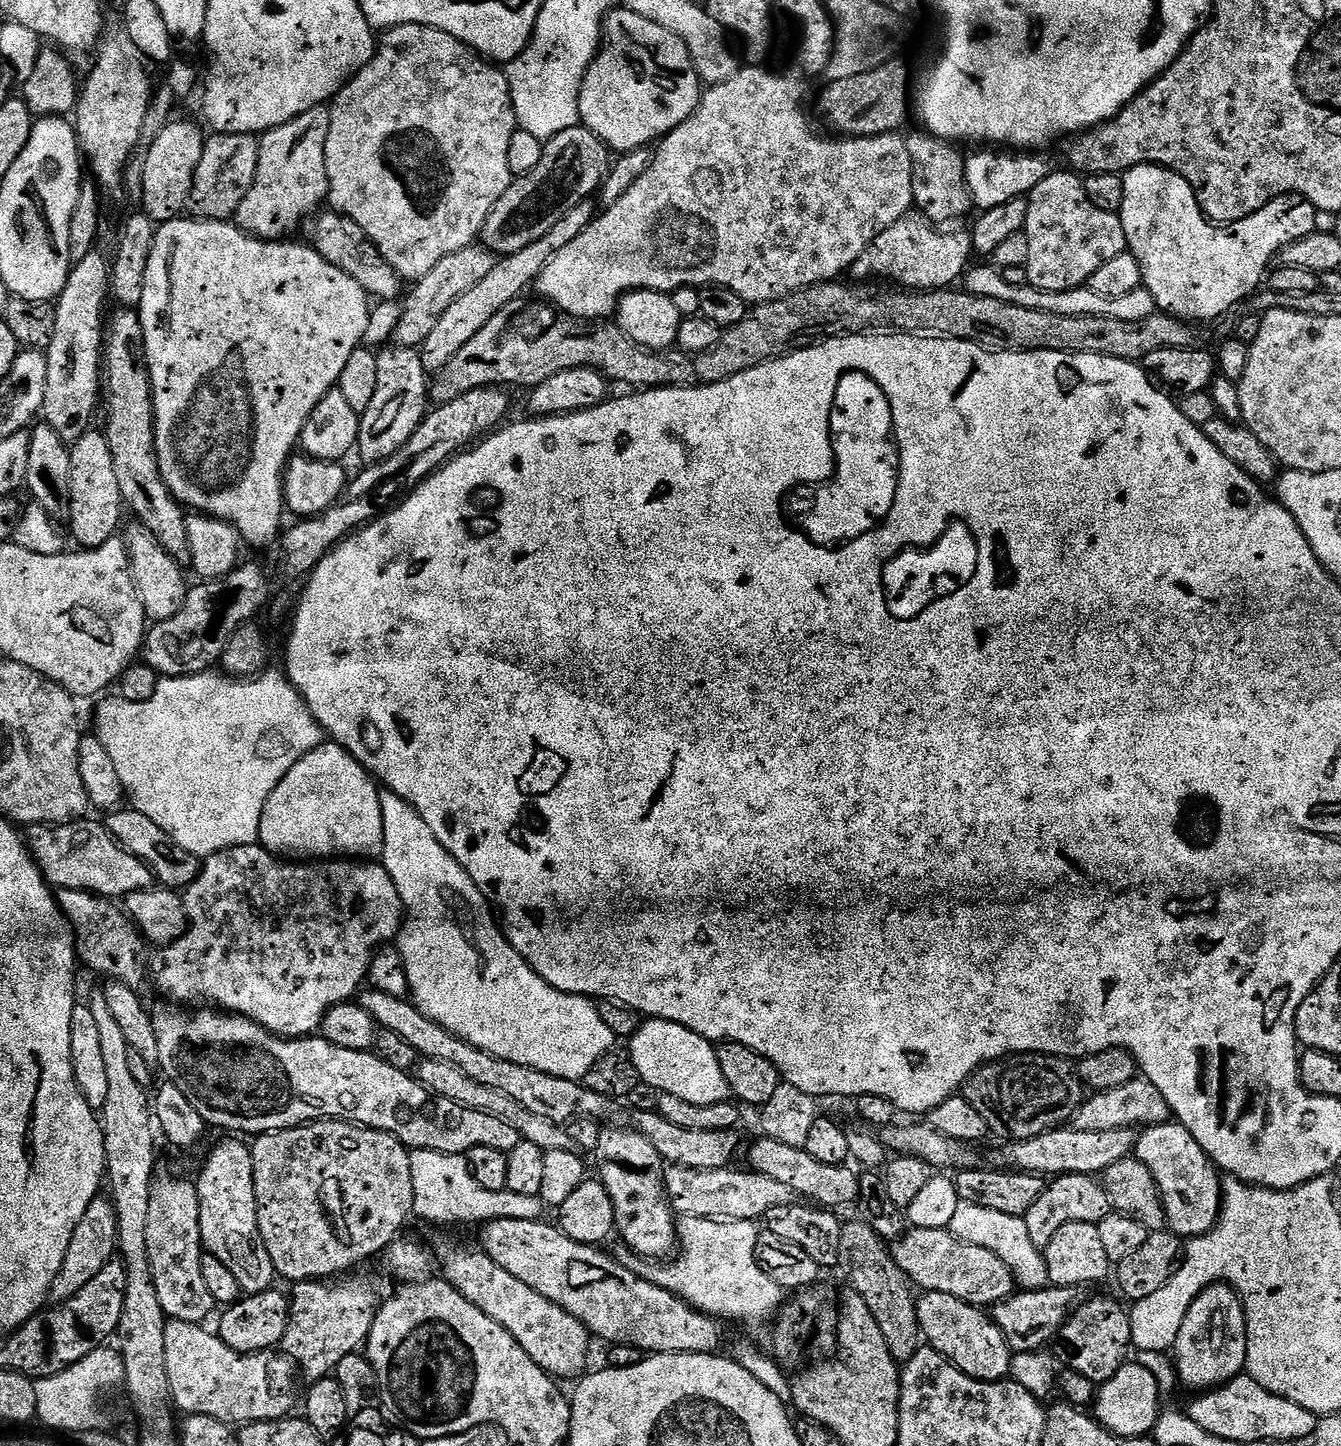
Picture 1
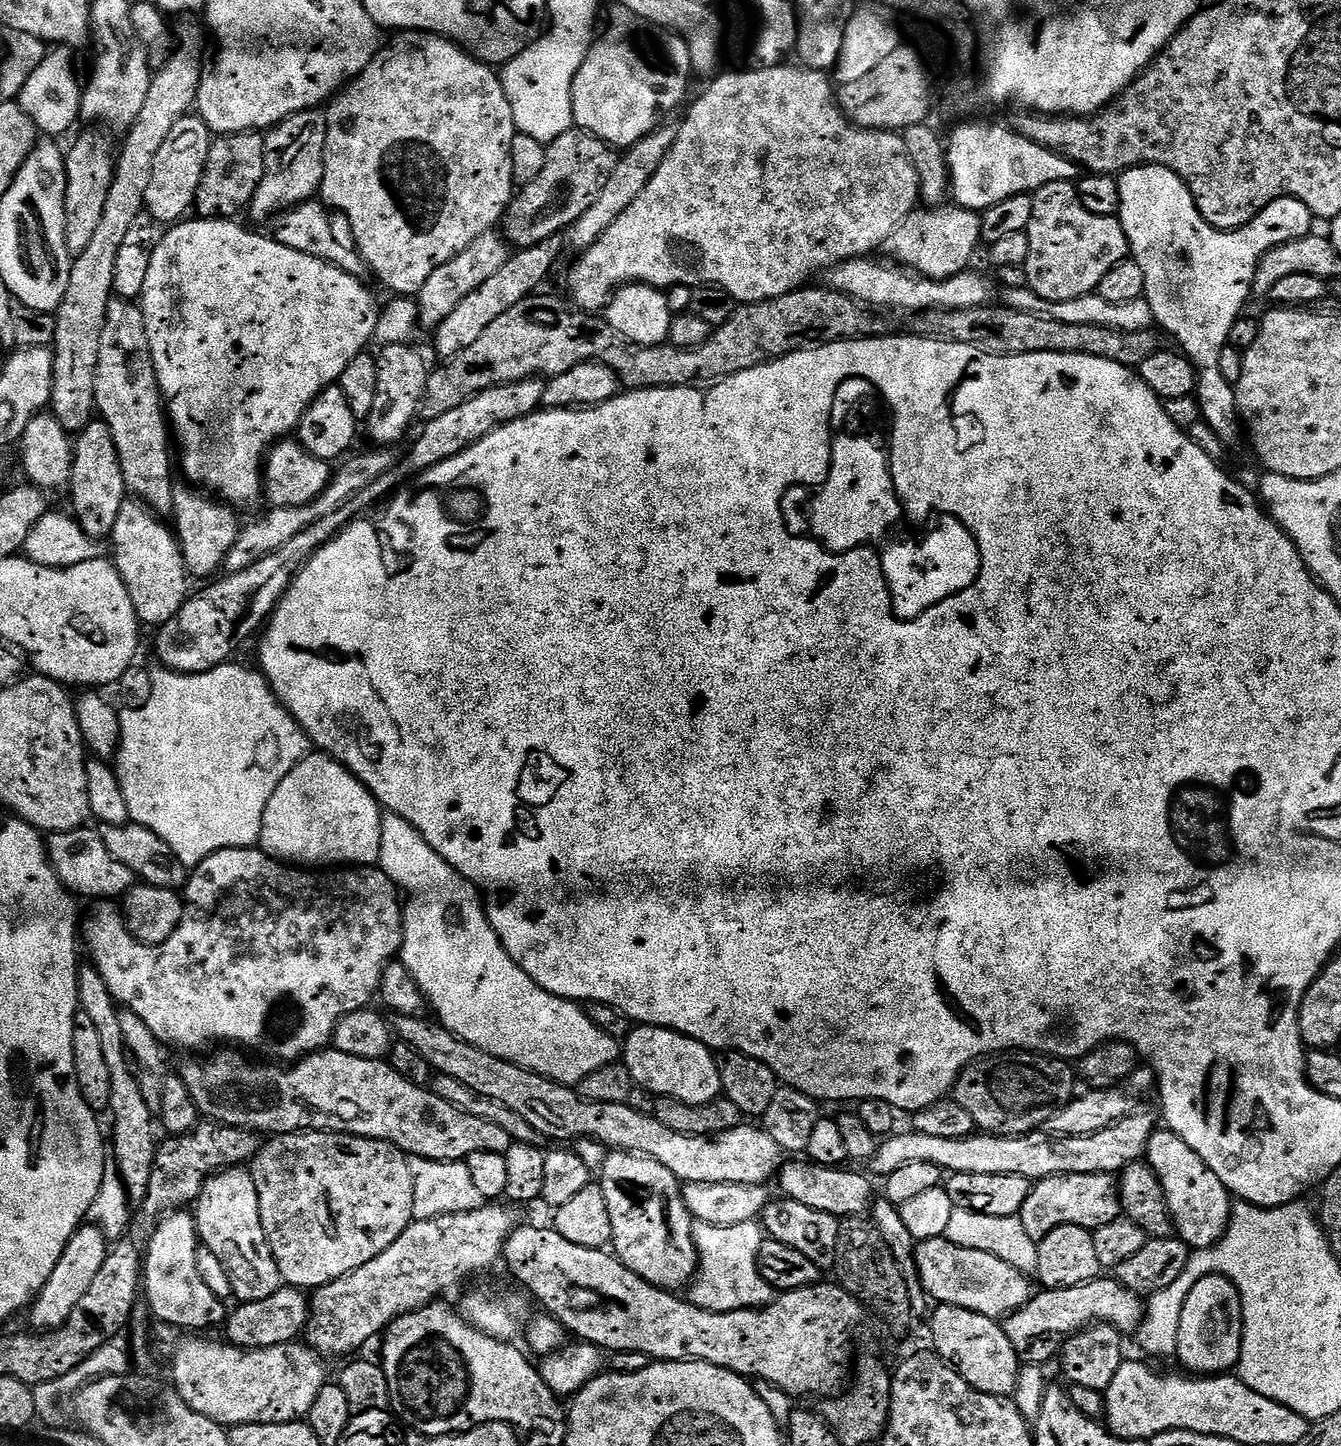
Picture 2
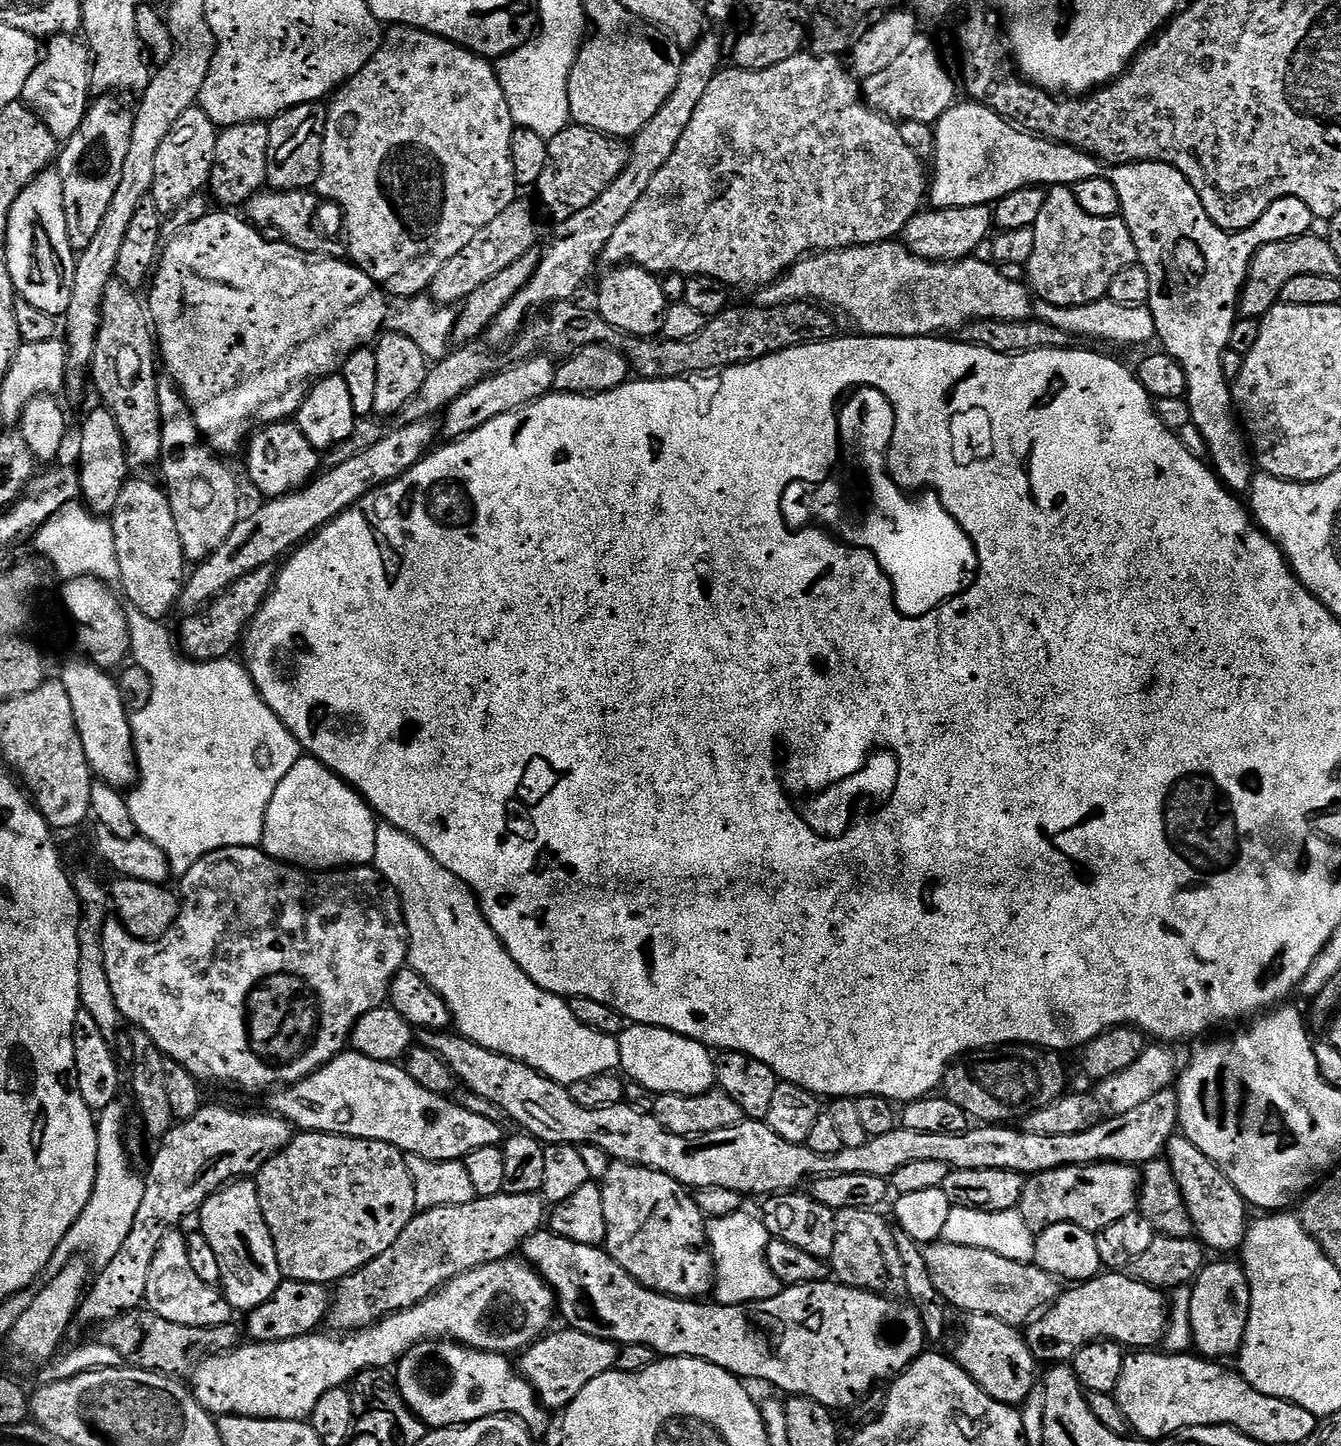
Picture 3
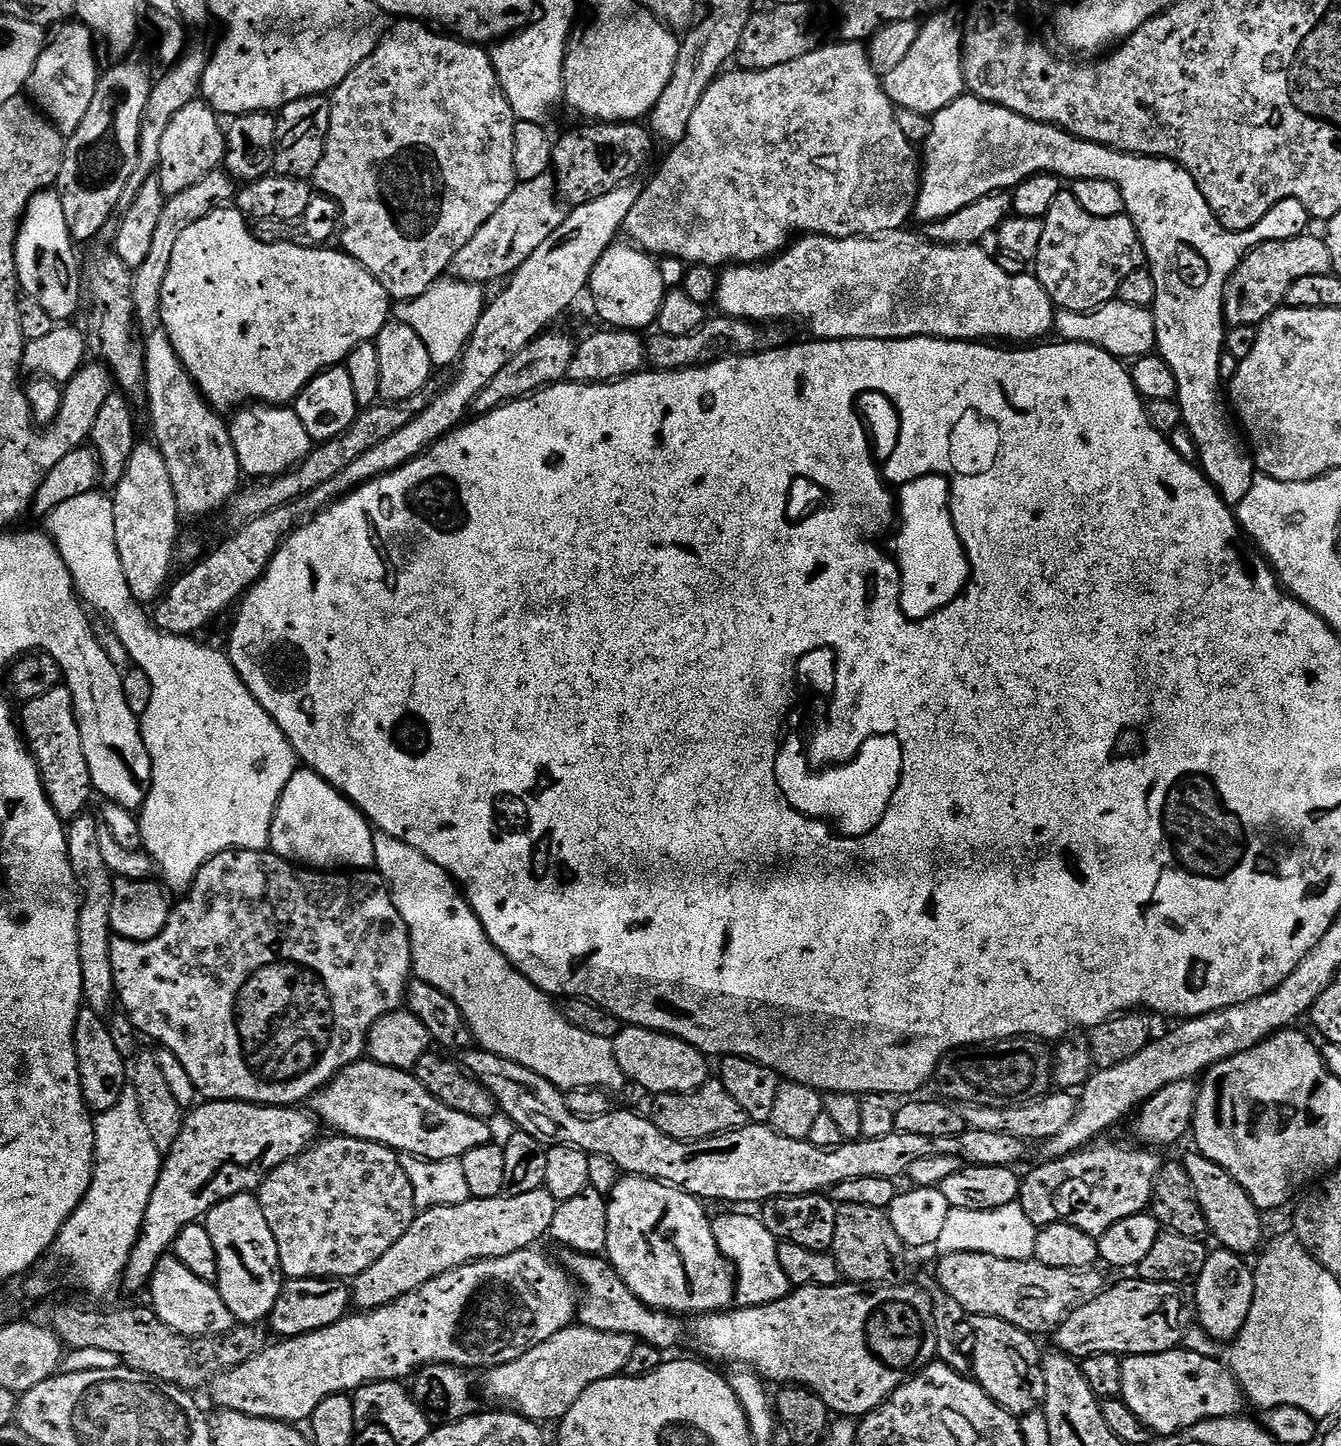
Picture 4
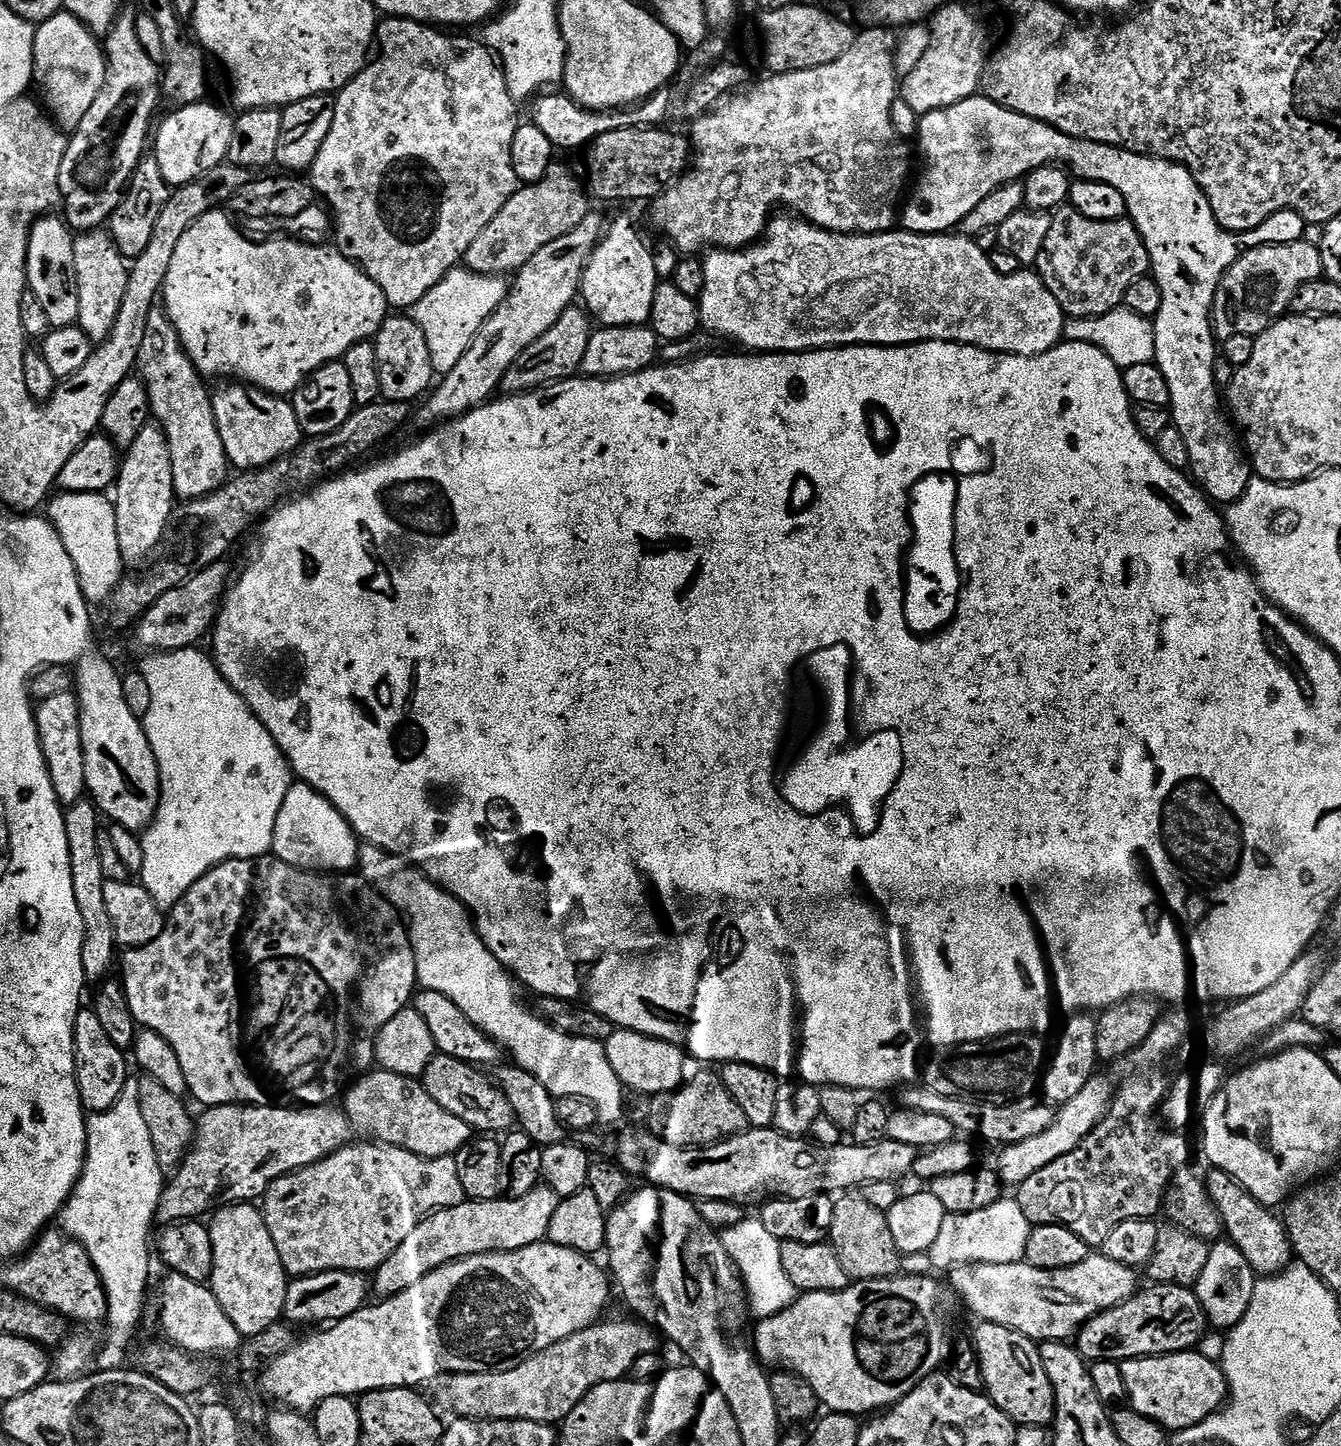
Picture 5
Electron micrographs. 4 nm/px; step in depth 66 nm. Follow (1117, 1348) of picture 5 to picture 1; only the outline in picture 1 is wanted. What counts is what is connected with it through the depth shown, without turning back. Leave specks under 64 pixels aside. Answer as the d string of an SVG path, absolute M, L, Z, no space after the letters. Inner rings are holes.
M1049 1286L1035 1290L1020 1290L1008 1297L1007 1300L999 1300L997 1304L991 1305L990 1315L997 1326L1004 1331L1004 1336L1008 1339L1008 1347L1013 1353L1018 1352L1039 1352L1047 1349L1048 1343L1055 1341L1060 1335L1060 1327L1066 1323L1072 1315L1072 1309L1078 1303L1078 1292L1075 1288L1057 1288Z

